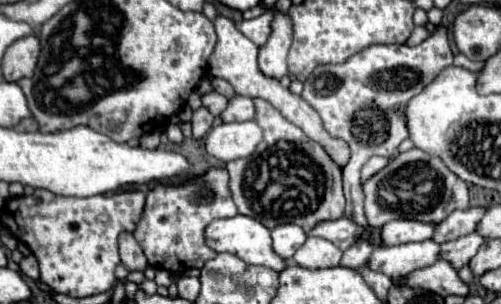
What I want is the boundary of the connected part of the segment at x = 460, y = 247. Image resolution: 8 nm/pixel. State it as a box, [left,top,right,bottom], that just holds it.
[443,232,485,270]

